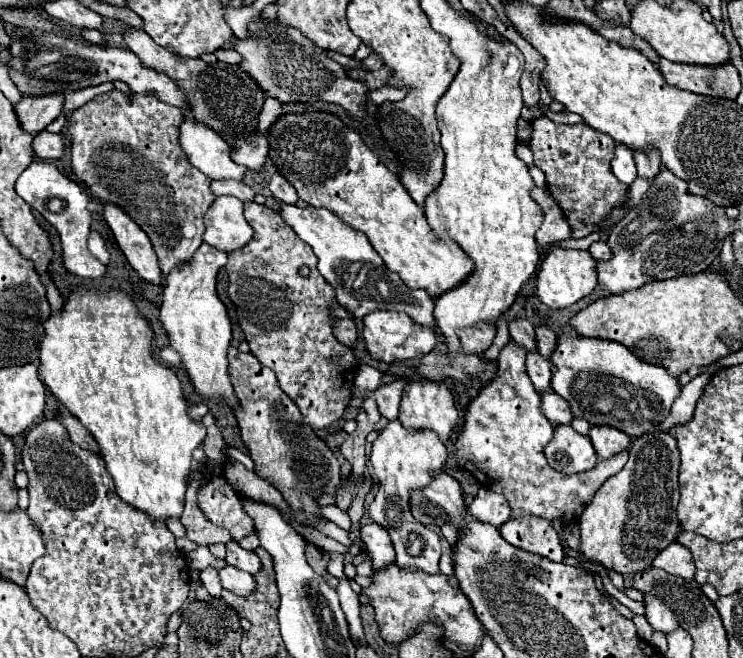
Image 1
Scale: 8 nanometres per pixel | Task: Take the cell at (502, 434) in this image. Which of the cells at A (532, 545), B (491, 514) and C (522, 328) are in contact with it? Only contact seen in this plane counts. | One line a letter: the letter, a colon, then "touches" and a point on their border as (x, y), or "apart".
A: touches (527, 516)
B: touches (502, 496)
C: touches (520, 345)

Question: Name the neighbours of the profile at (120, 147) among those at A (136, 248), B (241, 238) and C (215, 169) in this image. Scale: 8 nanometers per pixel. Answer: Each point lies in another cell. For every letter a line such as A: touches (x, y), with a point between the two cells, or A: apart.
A: touches (143, 231)
B: touches (203, 219)
C: touches (185, 152)

